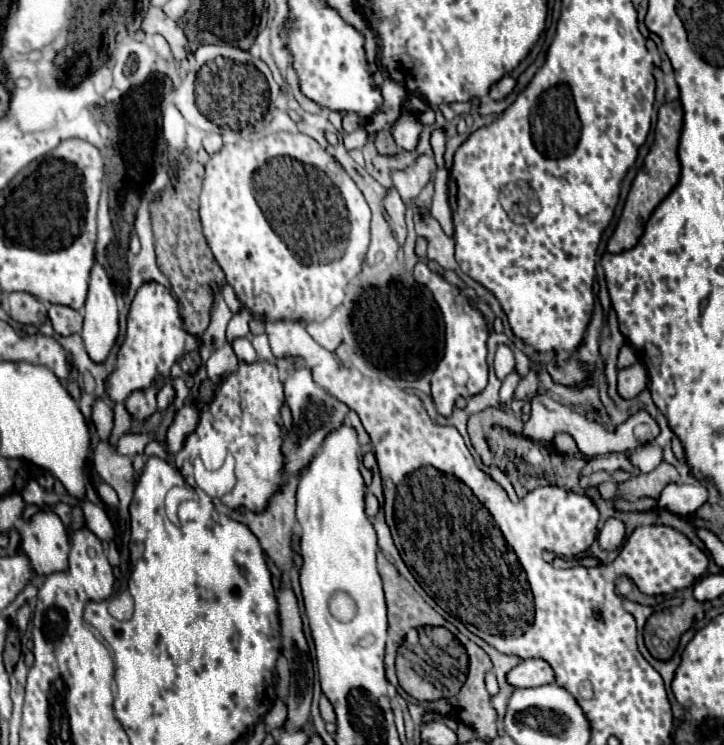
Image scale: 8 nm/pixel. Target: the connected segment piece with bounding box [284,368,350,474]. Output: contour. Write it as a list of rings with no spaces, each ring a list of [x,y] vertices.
[[[310,368],[292,370],[292,374],[284,380],[284,396],[294,418],[294,428],[284,436],[284,456],[286,456],[284,472],[296,474],[312,460],[312,456],[320,450],[328,434],[336,432],[340,426],[346,424],[350,408],[336,396],[332,396],[328,390],[320,388],[312,378]]]

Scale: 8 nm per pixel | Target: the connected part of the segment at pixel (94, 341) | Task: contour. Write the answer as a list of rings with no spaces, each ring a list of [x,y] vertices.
[[[94,264],[90,272],[90,288],[84,306],[84,328],[80,336],[88,356],[96,364],[102,364],[110,354],[112,346],[116,344],[118,330],[118,308],[110,278],[100,264]]]

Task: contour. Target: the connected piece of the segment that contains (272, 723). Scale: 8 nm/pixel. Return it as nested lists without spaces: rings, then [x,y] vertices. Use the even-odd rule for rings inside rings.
[[[276,700],[274,706],[272,706],[272,710],[266,714],[264,724],[268,728],[278,728],[282,722],[284,722],[284,704],[280,700]]]

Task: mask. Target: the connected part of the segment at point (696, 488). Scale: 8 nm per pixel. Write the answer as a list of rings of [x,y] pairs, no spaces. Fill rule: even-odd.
[[[668,484],[658,498],[658,506],[680,516],[692,516],[706,500],[708,490],[700,484]]]

